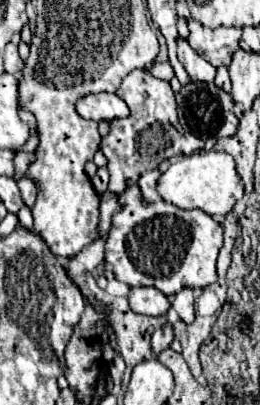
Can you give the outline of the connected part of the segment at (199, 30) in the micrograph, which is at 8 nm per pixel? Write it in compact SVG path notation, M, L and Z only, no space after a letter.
M188 20L188 28L190 28L190 36L188 36L190 46L212 66L220 66L220 64L228 66L232 54L240 48L238 46L240 28L224 28L224 26L206 28L196 20Z

